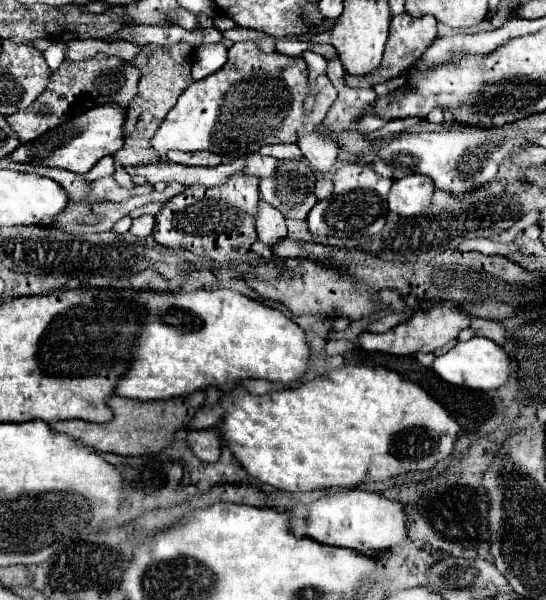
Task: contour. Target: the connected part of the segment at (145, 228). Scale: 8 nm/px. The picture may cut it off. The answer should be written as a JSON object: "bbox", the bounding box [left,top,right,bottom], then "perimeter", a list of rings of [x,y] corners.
{"bbox":[131,215,155,237],"perimeter":[[[141,215],[137,219],[133,219],[133,227],[131,233],[137,237],[147,237],[153,233],[153,225],[155,225],[155,217],[153,215]]]}

